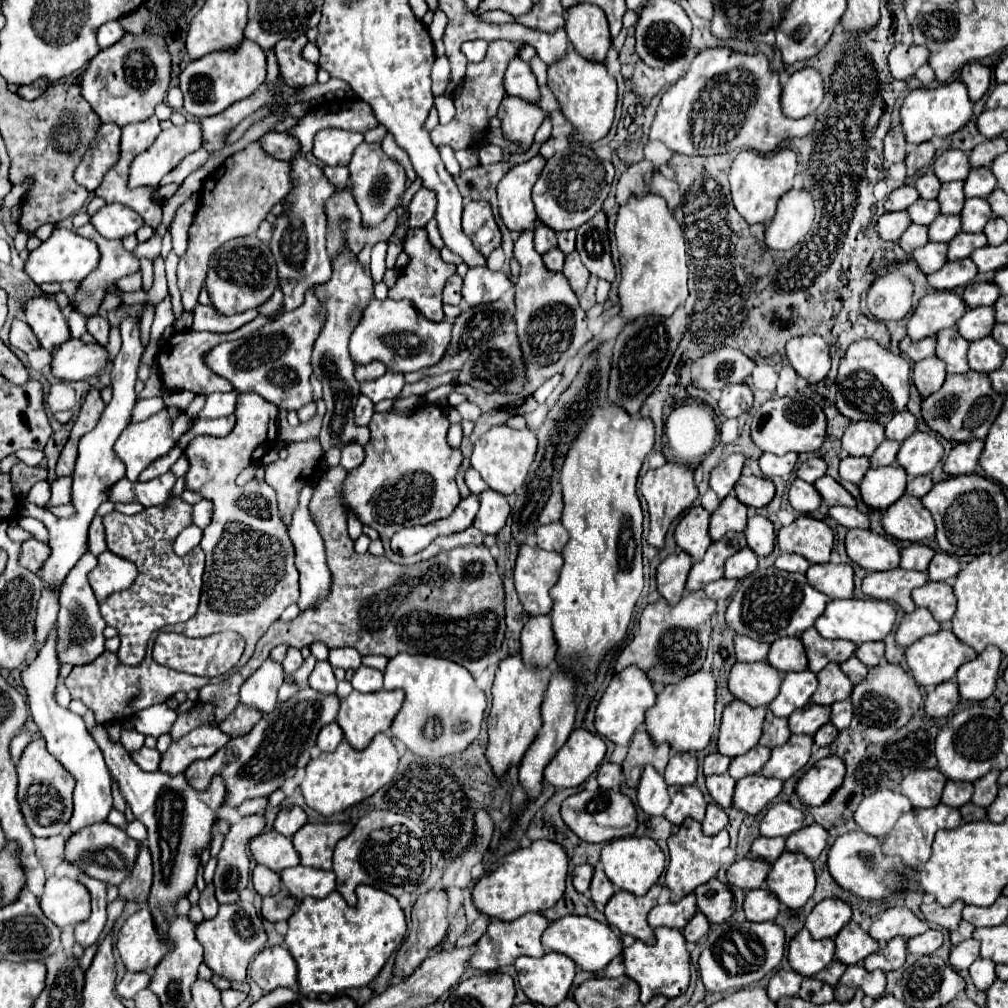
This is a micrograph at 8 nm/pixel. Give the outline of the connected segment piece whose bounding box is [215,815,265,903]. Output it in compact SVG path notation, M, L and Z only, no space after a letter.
M263 815L243 817L235 823L223 841L223 849L217 855L215 871L215 897L219 903L235 903L239 891L249 883L249 857L247 843L259 835L265 827Z

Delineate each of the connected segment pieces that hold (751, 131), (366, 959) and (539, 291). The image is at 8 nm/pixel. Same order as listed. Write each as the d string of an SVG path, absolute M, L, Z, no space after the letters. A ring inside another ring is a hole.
M717 47L701 51L693 59L689 73L663 93L655 119L651 123L649 141L659 139L673 153L701 157L729 153L733 149L753 149L757 153L771 153L781 145L781 141L789 137L809 135L809 131L813 131L813 123L817 123L815 115L807 115L801 119L789 119L787 115L783 115L779 75L771 73L765 55L743 55L725 47Z
M371 885L357 887L357 905L353 905L353 907L347 905L345 899L337 891L329 893L323 899L305 897L287 923L289 923L289 931L285 935L285 945L297 963L299 991L303 995L307 995L307 993L339 995L351 987L365 987L379 975L379 971L383 969L389 955L395 953L397 947L403 943L403 937L407 931L405 915L403 915L403 909L399 907L397 899Z
M531 231L521 233L515 241L515 259L521 265L519 279L515 283L515 321L527 365L527 383L517 397L527 397L535 393L535 389L539 389L549 377L561 373L565 363L575 357L579 349L593 339L593 335L587 329L585 311L579 307L565 275L561 271L549 271L541 255L533 249Z

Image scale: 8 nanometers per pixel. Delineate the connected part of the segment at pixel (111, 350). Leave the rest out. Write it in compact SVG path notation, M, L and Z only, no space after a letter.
M111 327L111 335L109 335L109 343L107 343L107 355L111 357L111 359L115 359L115 355L117 355L121 349L122 341L120 330L118 327Z

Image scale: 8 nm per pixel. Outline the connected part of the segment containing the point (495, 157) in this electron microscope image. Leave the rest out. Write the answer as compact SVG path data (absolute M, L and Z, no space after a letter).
M484 144L479 148L479 165L499 163L503 160L503 149L497 145Z

